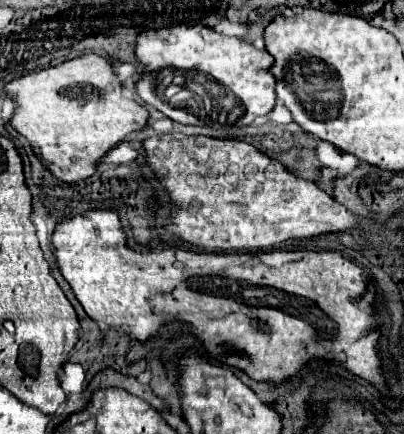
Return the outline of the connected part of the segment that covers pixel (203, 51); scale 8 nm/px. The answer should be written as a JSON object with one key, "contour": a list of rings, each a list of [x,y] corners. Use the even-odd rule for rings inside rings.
{"contour":[[[194,25],[194,27],[172,27],[172,29],[148,29],[138,35],[136,41],[136,57],[144,65],[144,75],[142,81],[138,83],[138,95],[142,101],[148,105],[154,105],[158,111],[168,115],[170,119],[184,123],[184,125],[202,125],[202,127],[214,127],[214,129],[224,129],[224,127],[246,127],[254,123],[256,117],[268,115],[274,105],[276,105],[276,79],[270,73],[270,65],[274,65],[274,57],[264,49],[256,49],[248,41],[240,41],[238,37],[228,37],[212,31],[210,27],[204,25]],[[162,69],[182,69],[182,71],[198,71],[204,75],[210,75],[214,79],[214,93],[198,101],[198,113],[192,111],[192,101],[188,99],[188,107],[180,109],[174,105],[168,105],[160,97],[154,95],[154,73]]]}

